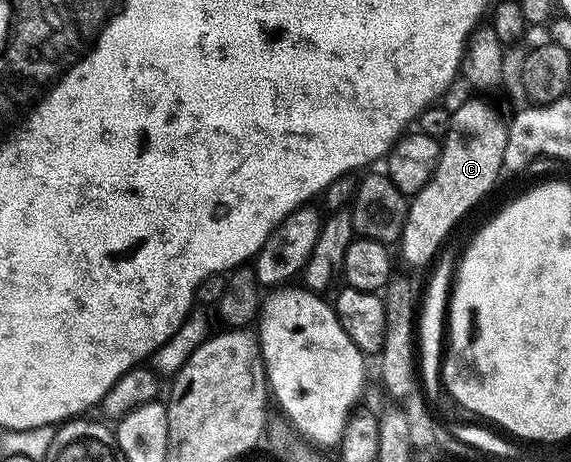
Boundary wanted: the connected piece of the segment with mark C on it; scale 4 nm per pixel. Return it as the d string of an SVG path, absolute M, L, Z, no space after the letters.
M473 99L477 100L469 100L457 109L452 109L450 128L443 137L437 169L429 179L429 184L412 197L399 249L401 248L402 258L413 268L420 264L428 265L438 255L442 245L450 239L449 231L496 186L497 179L503 176L503 150L507 150L509 133L506 121L501 121L500 114L491 105L481 101L484 99Z

